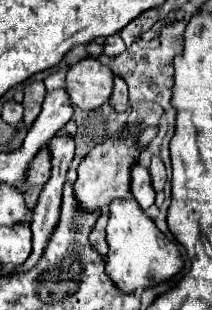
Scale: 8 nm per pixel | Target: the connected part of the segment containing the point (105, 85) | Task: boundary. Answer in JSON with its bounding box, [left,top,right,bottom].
[66,57,114,111]

